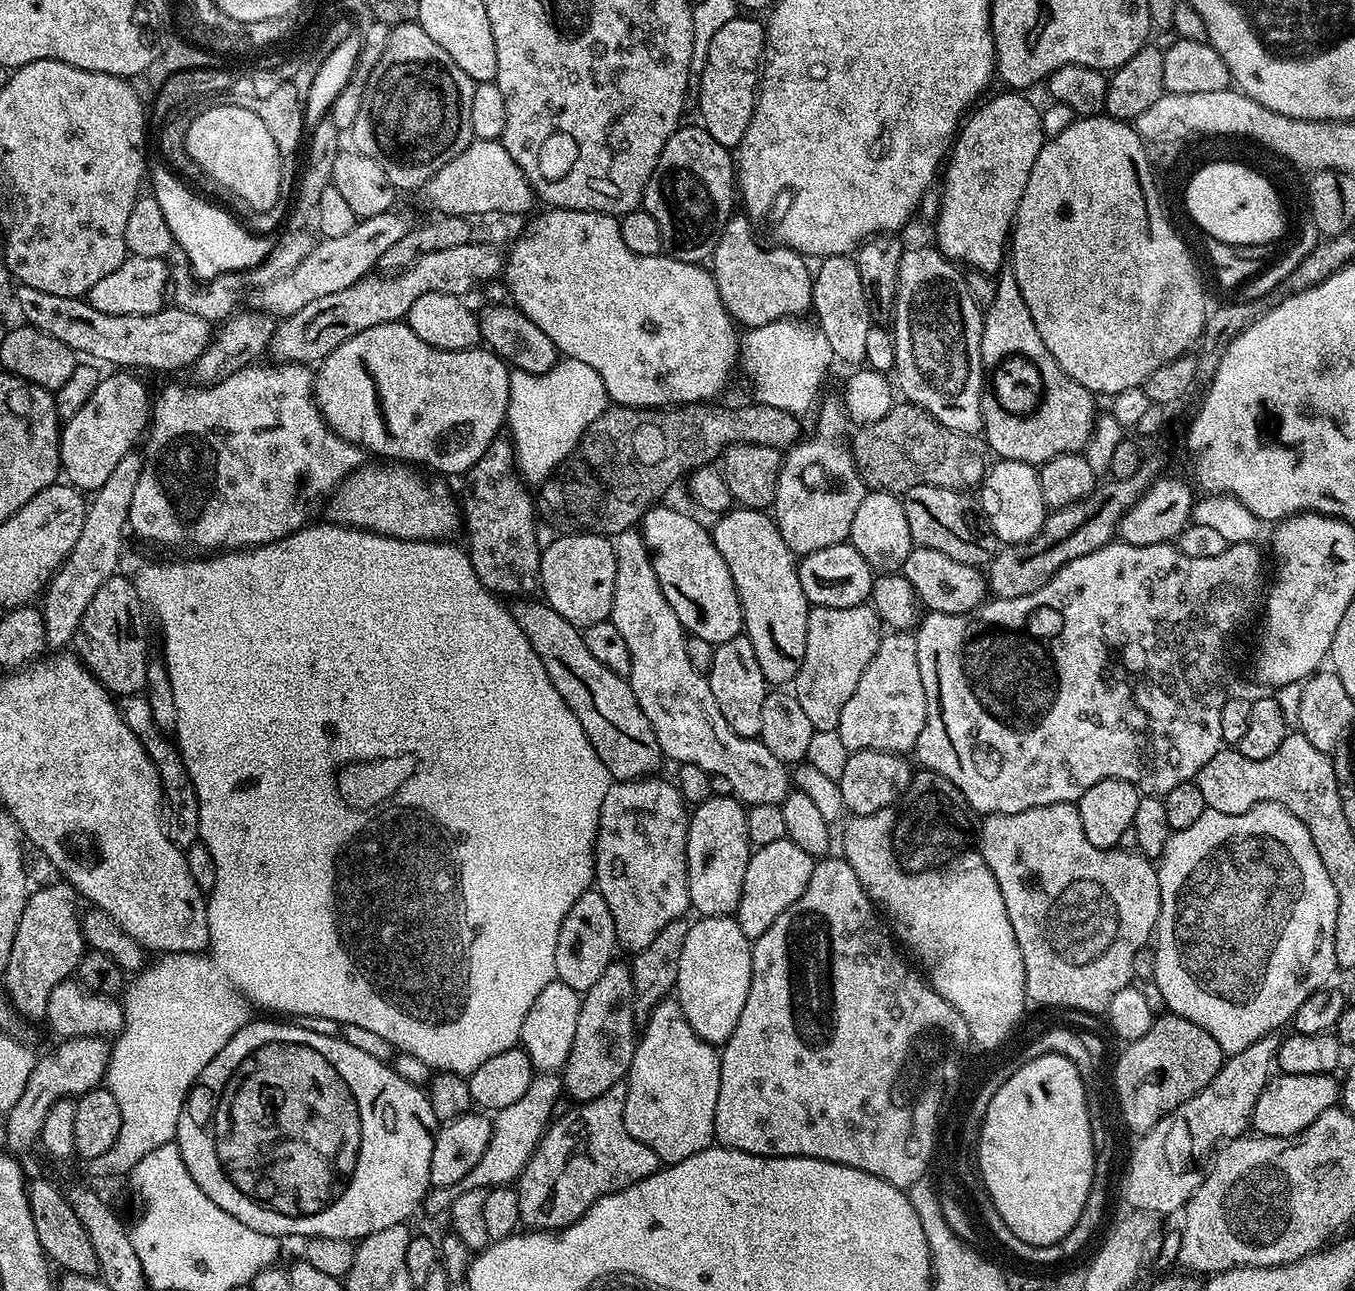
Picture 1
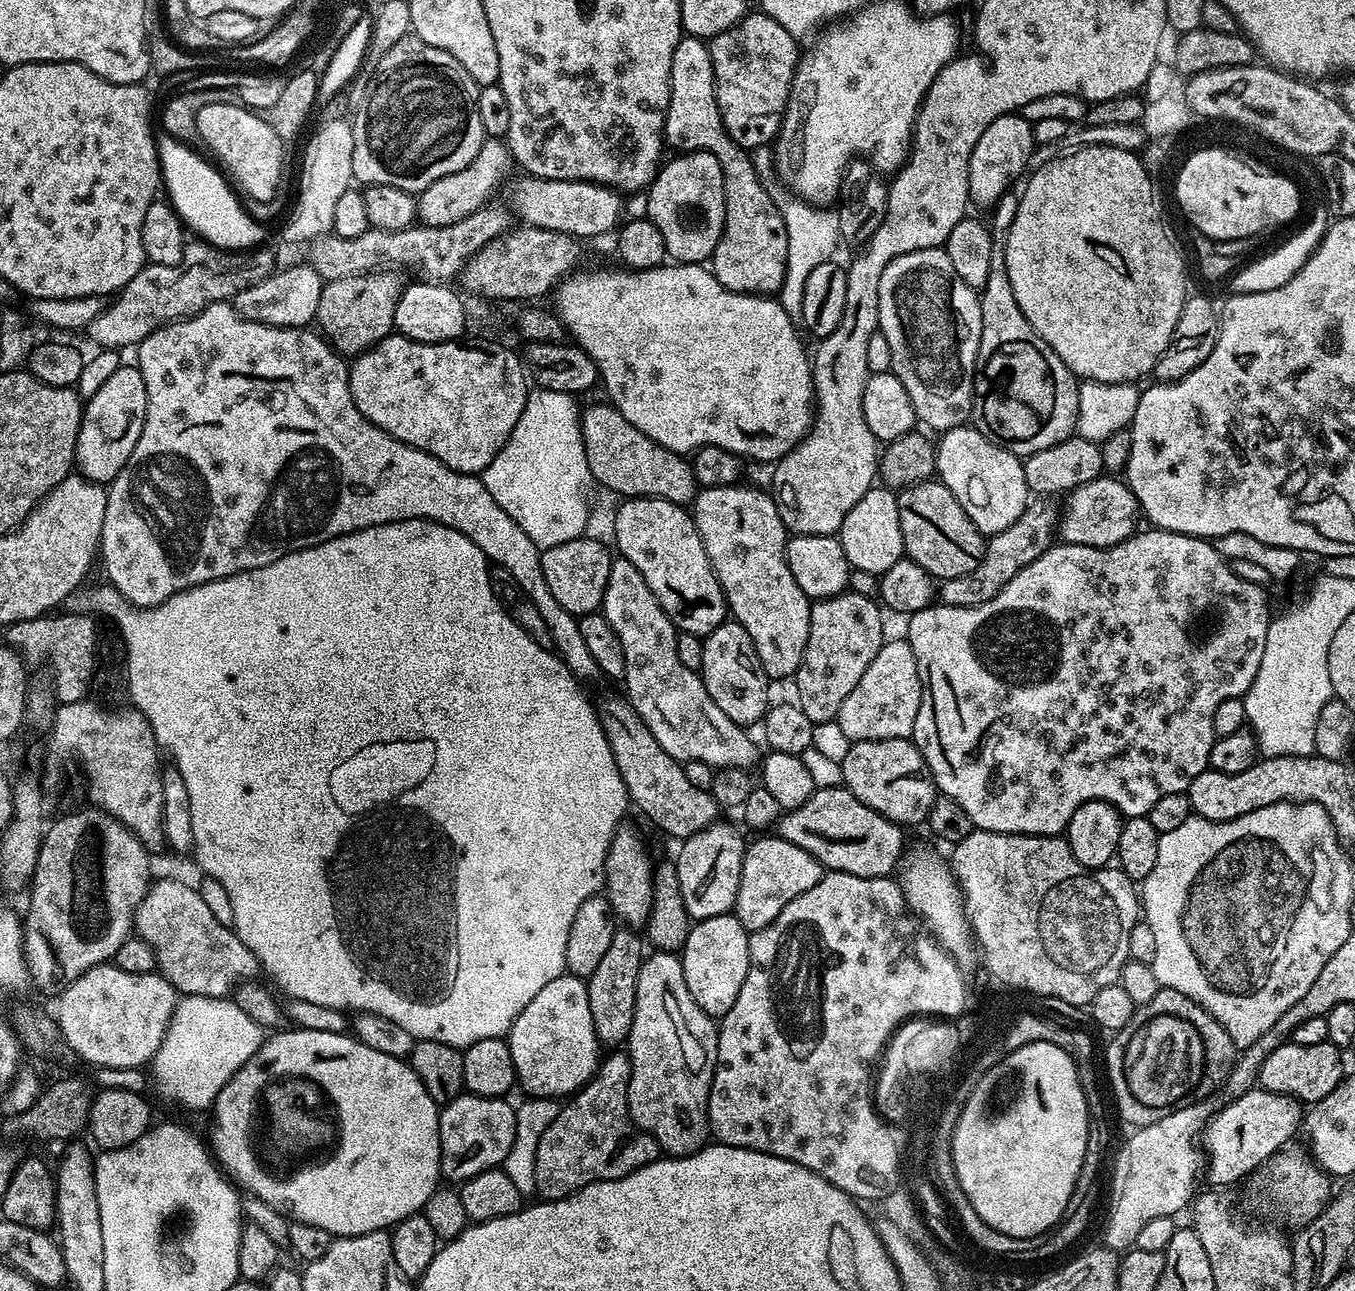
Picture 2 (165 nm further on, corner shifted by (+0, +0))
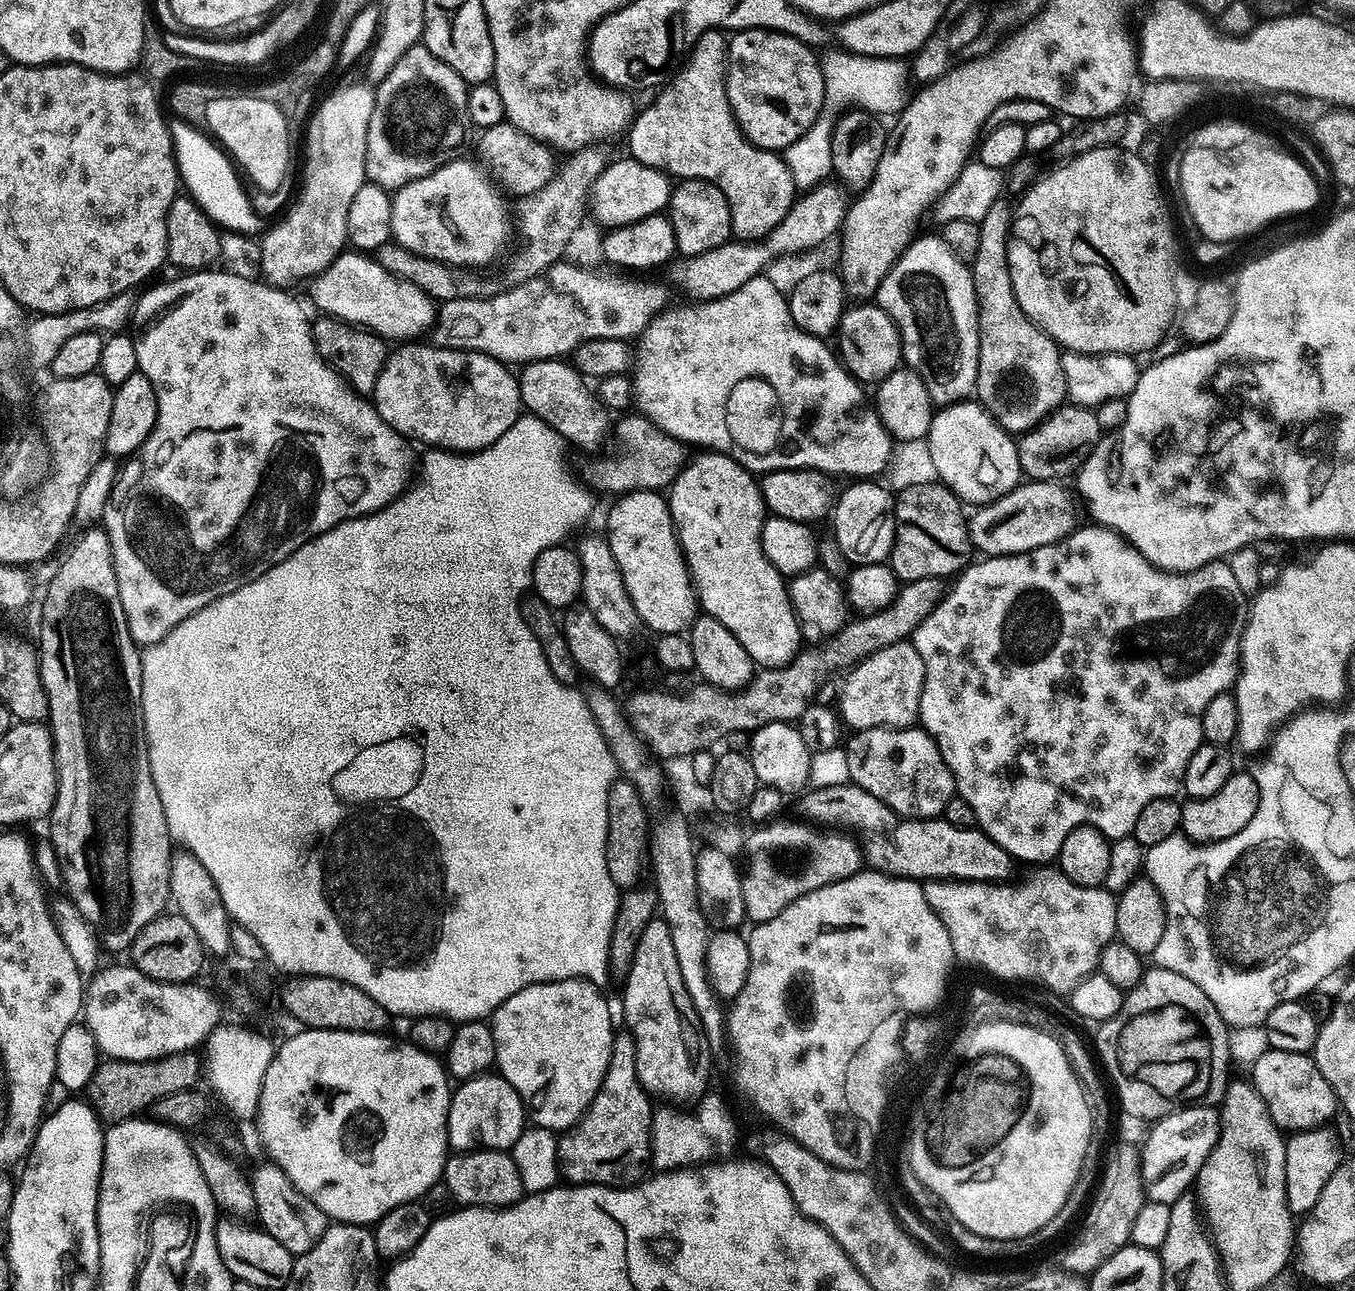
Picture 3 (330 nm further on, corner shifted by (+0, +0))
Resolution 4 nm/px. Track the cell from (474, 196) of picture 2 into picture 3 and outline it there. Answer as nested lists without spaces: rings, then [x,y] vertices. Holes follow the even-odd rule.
[[[505,122],[483,129],[479,136],[480,145],[476,148],[477,154],[480,155],[479,163],[482,165],[483,171],[509,197],[511,197],[510,195],[512,198],[533,196],[546,182],[550,182],[550,178],[556,173],[558,160],[555,160],[557,157],[553,151],[547,145],[530,138],[530,134],[522,134],[522,130],[518,130],[518,126]]]

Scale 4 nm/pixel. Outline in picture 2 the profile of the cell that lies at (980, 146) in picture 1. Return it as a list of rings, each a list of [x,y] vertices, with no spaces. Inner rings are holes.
[[[1011,112],[1005,116],[994,118],[982,138],[978,138],[978,146],[974,146],[974,154],[970,154],[970,194],[969,201],[984,210],[991,209],[999,196],[1009,191],[1012,182],[1029,165],[1034,151],[1032,139],[1032,121],[1023,114]]]

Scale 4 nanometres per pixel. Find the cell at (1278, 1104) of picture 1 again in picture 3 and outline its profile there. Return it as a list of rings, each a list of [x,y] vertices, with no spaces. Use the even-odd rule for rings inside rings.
[[[1193,1106],[1183,1108],[1181,1112],[1171,1112],[1149,1128],[1152,1129],[1144,1140],[1144,1148],[1142,1144],[1139,1151],[1144,1191],[1147,1199],[1172,1204],[1195,1185],[1196,1176],[1220,1137],[1220,1118],[1215,1107]]]

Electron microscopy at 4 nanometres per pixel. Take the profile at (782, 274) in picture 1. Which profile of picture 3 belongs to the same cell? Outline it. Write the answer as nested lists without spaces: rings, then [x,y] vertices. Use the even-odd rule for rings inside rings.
[[[720,30],[703,32],[690,46],[689,52],[692,53],[689,54],[684,69],[657,94],[653,104],[646,105],[641,112],[639,109],[638,115],[633,119],[626,133],[628,148],[632,151],[629,152],[631,159],[656,168],[672,178],[705,180],[716,184],[718,190],[726,194],[726,202],[730,206],[733,237],[740,242],[762,240],[778,227],[792,208],[798,196],[796,183],[783,159],[775,151],[757,148],[736,125],[724,85],[728,59],[725,33]]]

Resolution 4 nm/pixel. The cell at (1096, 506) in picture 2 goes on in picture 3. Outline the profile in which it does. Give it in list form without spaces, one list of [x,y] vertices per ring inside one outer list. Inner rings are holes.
[[[1050,480],[1021,482],[993,504],[977,507],[973,511],[976,513],[967,517],[968,537],[972,539],[973,549],[985,557],[1017,556],[1067,538],[1076,531],[1078,521],[1076,504],[1064,486]]]

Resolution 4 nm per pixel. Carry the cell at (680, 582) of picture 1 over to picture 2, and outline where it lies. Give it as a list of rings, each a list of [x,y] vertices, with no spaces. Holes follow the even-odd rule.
[[[654,496],[628,498],[623,503],[616,512],[615,551],[623,559],[638,566],[638,574],[646,578],[646,586],[654,590],[654,598],[658,598],[662,610],[666,610],[666,614],[679,631],[689,632],[701,638],[709,636],[729,615],[728,604],[724,600],[722,586],[710,566],[706,546],[702,546],[702,538],[698,534],[691,511],[674,502],[657,500]]]

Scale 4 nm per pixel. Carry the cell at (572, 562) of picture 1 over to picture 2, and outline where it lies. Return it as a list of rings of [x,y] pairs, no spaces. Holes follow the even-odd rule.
[[[581,538],[555,544],[540,553],[542,558],[542,574],[546,578],[546,586],[550,586],[550,594],[558,598],[561,606],[566,606],[574,617],[582,617],[597,611],[603,605],[606,594],[606,582],[610,578],[613,553],[603,548],[596,540]]]

